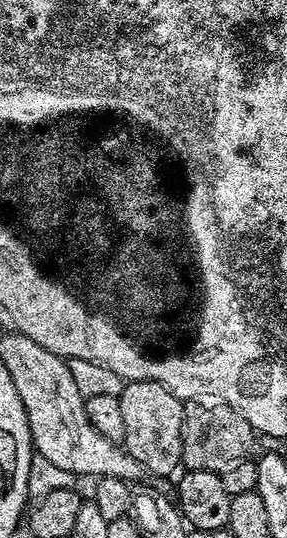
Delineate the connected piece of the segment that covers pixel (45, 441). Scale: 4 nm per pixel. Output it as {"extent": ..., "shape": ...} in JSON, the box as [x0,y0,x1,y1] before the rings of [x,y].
{"extent":[18,393,144,483],"shape":[[[18,393],[18,402],[24,403],[26,422],[30,428],[30,440],[35,454],[50,460],[56,467],[73,473],[79,478],[90,476],[119,477],[131,483],[144,477],[144,470],[121,444],[109,441],[88,419],[86,403],[58,403],[56,393]]]}

